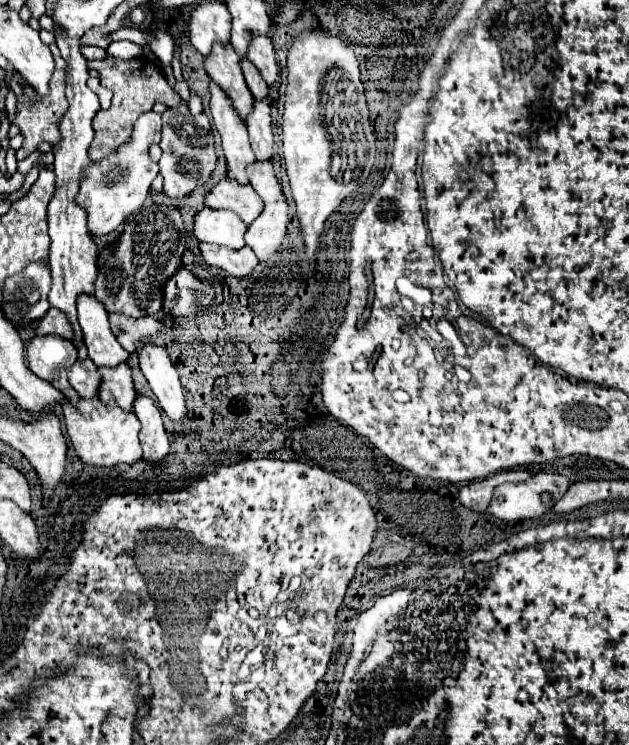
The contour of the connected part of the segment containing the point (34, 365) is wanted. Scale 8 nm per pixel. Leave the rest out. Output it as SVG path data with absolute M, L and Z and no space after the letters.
M56 335L34 337L26 347L26 359L28 369L34 375L60 389L70 403L80 401L76 389L68 383L68 367L76 361L76 347L68 343L68 339L60 339Z

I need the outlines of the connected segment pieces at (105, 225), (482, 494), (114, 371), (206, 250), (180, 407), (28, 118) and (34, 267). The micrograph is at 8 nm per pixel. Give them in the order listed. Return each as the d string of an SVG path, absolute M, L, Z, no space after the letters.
M152 110L142 114L134 125L132 141L128 145L122 145L118 153L88 167L88 177L80 183L78 203L88 211L88 229L92 235L106 235L114 231L120 223L124 223L126 217L144 205L150 193L150 185L158 175L158 163L150 159L148 147L152 143L160 143L161 128L160 114Z
M516 469L516 471L504 471L504 473L496 473L488 479L482 479L482 481L472 481L468 483L466 487L460 489L460 501L464 507L472 509L472 511L486 511L490 501L492 501L492 495L494 495L494 489L502 483L524 483L532 477L530 471L524 471L524 469Z
M120 363L118 367L112 367L112 369L100 367L100 373L102 373L102 385L100 385L98 399L102 403L114 401L120 409L132 411L138 393L132 383L130 367L126 363Z
M202 243L200 251L204 255L204 261L212 267L224 269L228 275L234 277L246 277L254 271L258 265L258 259L250 247L242 247L238 251L228 249L228 247L218 247L218 245L208 245Z
M142 345L138 349L138 355L140 355L140 369L146 375L162 411L172 421L184 421L188 409L186 409L178 373L172 361L168 359L166 349L156 345Z
M52 43L50 45L50 51L54 55L54 61L56 61L56 69L54 69L54 75L50 79L50 95L48 97L40 97L36 103L32 103L26 95L24 95L24 101L18 105L16 109L16 117L14 117L14 123L20 127L20 133L24 137L24 145L16 151L16 159L22 161L24 157L28 157L30 153L34 153L40 145L40 141L46 141L50 145L56 145L60 141L60 131L58 131L58 121L64 117L64 111L68 109L68 101L66 101L66 95L64 95L64 77L66 77L66 63L64 59L60 57L60 51L58 47Z
M30 263L24 271L12 275L4 285L4 305L2 311L6 319L24 327L40 319L48 309L48 291L50 291L50 267L44 263Z

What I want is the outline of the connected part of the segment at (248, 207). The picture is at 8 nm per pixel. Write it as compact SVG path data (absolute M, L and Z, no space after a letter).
M224 177L208 195L206 207L234 211L246 225L250 225L264 209L262 199L250 185L240 185L230 177Z

